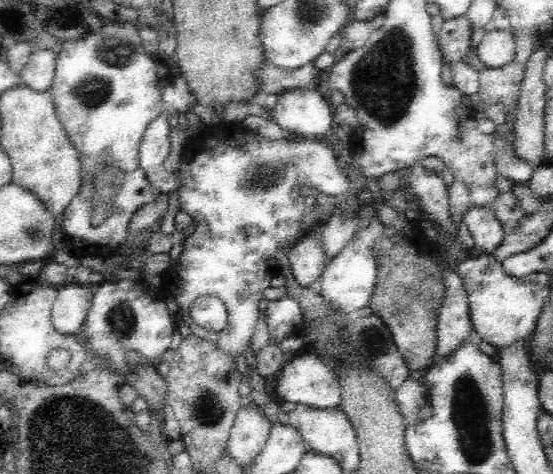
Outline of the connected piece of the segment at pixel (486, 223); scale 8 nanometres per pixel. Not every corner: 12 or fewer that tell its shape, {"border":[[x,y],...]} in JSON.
{"border":[[494,209],[464,213],[475,248],[493,253],[506,235]]}

